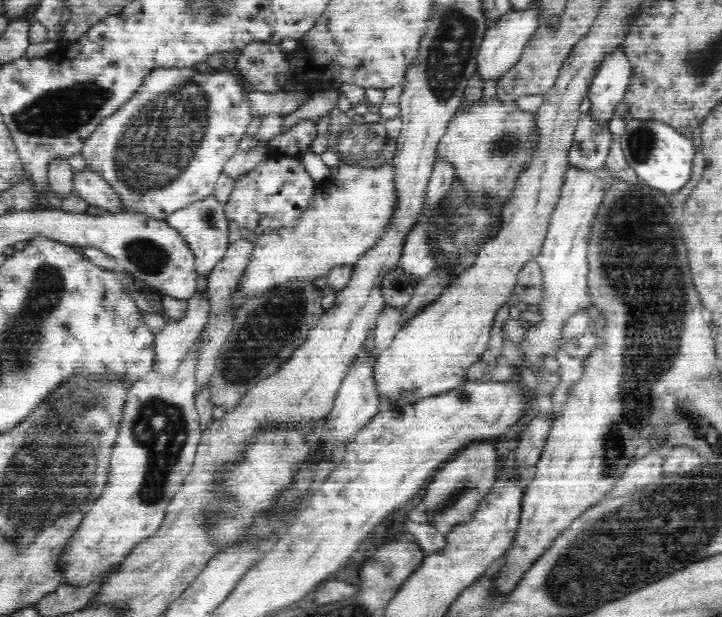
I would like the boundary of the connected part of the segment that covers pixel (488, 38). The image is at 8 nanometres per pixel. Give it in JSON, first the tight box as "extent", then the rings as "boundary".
{"extent":[476,1,539,82],"boundary":[[[534,1],[524,12],[512,10],[507,16],[500,18],[498,24],[488,26],[477,56],[476,74],[480,74],[483,82],[496,82],[518,62],[524,48],[539,30],[536,4],[537,1]]]}

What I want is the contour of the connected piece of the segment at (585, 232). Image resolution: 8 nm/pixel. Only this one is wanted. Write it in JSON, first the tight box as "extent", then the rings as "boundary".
{"extent":[522,166,618,370],"boundary":[[[570,166],[564,179],[560,196],[549,218],[549,226],[546,238],[536,256],[544,281],[546,296],[540,306],[540,314],[544,318],[542,324],[530,326],[526,332],[526,340],[522,344],[522,350],[530,362],[524,370],[530,370],[532,366],[542,366],[540,356],[554,356],[554,354],[542,354],[542,352],[556,352],[561,346],[562,327],[565,320],[570,318],[578,309],[591,306],[591,297],[588,287],[588,242],[590,242],[590,230],[600,204],[604,202],[604,194],[618,178],[604,167],[593,171],[580,170]]]}

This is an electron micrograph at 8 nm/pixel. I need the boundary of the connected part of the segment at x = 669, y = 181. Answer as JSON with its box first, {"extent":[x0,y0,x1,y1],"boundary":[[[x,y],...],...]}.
{"extent":[618,119,694,193],"boundary":[[[632,119],[618,140],[626,162],[634,168],[641,183],[664,193],[676,192],[690,180],[694,146],[670,125],[658,120]]]}

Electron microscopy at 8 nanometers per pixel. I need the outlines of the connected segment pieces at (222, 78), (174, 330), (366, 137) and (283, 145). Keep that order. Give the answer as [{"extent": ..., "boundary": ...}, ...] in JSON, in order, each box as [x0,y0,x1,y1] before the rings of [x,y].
[{"extent":[81,67,253,220],"boundary":[[[162,67],[152,70],[152,73],[149,73],[139,86],[135,95],[122,108],[116,110],[111,117],[100,123],[98,128],[92,132],[91,136],[84,142],[84,150],[81,153],[84,155],[87,167],[92,169],[92,172],[98,173],[100,177],[104,177],[104,180],[109,185],[112,185],[114,191],[120,195],[126,210],[165,220],[168,218],[168,214],[172,214],[172,212],[176,212],[176,210],[180,210],[180,208],[184,208],[192,204],[192,202],[198,202],[206,197],[213,196],[215,193],[216,182],[222,175],[225,162],[228,162],[228,158],[232,158],[234,153],[239,150],[240,140],[245,137],[246,128],[248,128],[248,124],[253,119],[250,101],[248,101],[248,91],[250,90],[248,86],[243,84],[242,79],[235,71],[224,68],[220,68],[216,72],[208,72],[208,74],[206,72],[196,72],[192,67]]]},{"extent":[154,284,210,377],"boundary":[[[202,284],[199,292],[187,300],[188,308],[184,319],[168,321],[162,332],[154,338],[156,358],[154,366],[158,367],[162,377],[169,377],[179,367],[180,361],[189,348],[203,332],[210,314],[210,301]]]},{"extent":[328,87,397,167],"boundary":[[[374,87],[364,88],[366,114],[352,123],[339,109],[332,111],[331,133],[328,140],[328,150],[338,151],[340,163],[350,163],[361,167],[379,167],[390,163],[397,151],[397,140],[389,138],[382,121],[376,116],[384,100],[384,89]]]},{"extent":[270,119,316,158],"boundary":[[[304,119],[284,131],[277,140],[272,140],[270,147],[286,157],[297,158],[311,148],[316,135],[316,122]]]}]

